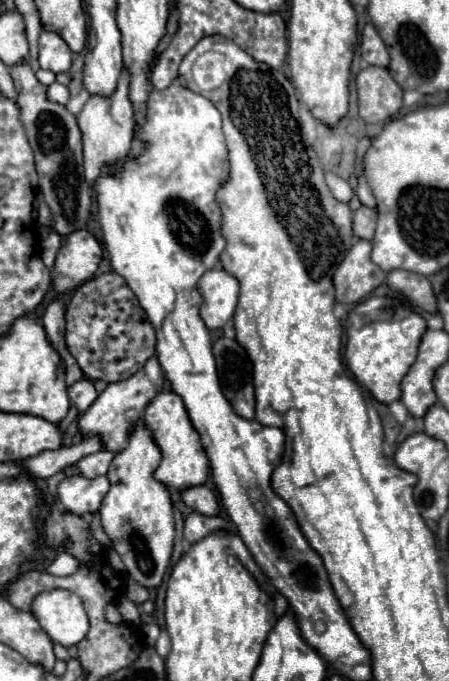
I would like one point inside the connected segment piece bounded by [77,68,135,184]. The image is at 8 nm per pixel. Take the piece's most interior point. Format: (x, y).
(106, 122)

